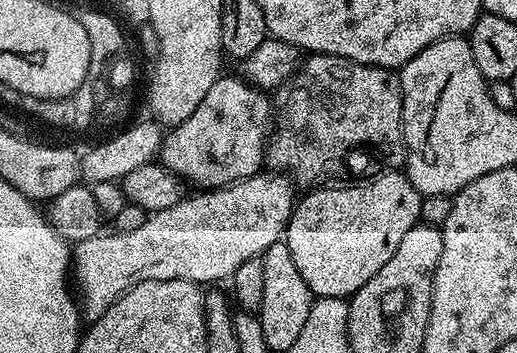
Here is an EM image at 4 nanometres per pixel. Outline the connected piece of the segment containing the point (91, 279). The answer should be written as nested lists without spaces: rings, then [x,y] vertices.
[[[261,171],[253,177],[224,185],[220,189],[196,191],[193,197],[185,196],[174,207],[151,214],[142,227],[123,231],[101,232],[99,237],[75,242],[72,249],[72,265],[76,269],[74,281],[80,284],[78,297],[82,302],[82,317],[85,322],[97,321],[122,294],[130,291],[140,281],[161,281],[162,279],[182,279],[207,286],[207,281],[231,278],[242,263],[255,257],[261,258],[275,241],[285,236],[288,220],[294,208],[294,185],[279,171]]]

